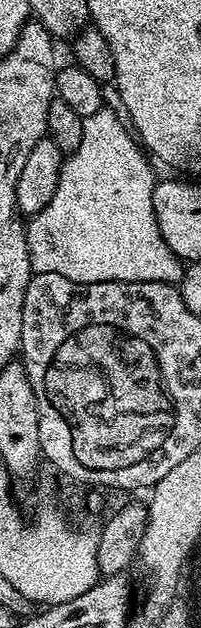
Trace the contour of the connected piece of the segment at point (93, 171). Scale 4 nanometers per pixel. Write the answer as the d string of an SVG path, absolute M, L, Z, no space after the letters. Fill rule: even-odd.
M104 109L93 113L93 117L84 119L81 129L81 145L77 145L77 149L64 158L61 181L57 181L57 193L53 193L53 201L49 201L49 205L45 205L45 209L41 209L35 215L30 216L29 222L26 224L27 248L29 249L32 272L61 273L61 277L69 277L69 281L77 281L78 283L144 283L145 281L157 281L158 283L178 284L179 278L183 275L185 263L184 260L175 256L173 249L169 249L169 245L165 245L165 241L161 237L161 229L157 225L157 217L153 213L153 193L155 192L157 176L151 172L150 162L152 163L152 160L149 158L148 152L141 146L138 138L127 132L124 126L117 121L114 111Z

